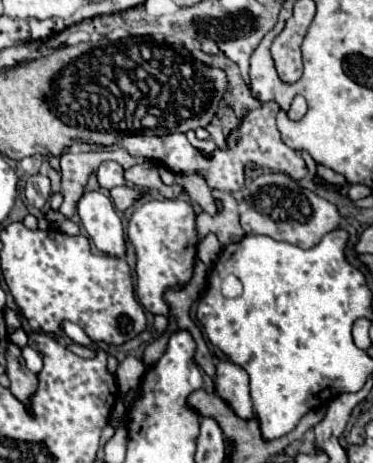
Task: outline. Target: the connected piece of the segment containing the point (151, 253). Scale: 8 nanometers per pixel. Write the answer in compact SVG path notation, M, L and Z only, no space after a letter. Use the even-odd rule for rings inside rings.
M179 199L147 201L135 207L129 227L129 241L137 253L137 297L141 305L151 313L167 315L167 305L163 301L163 291L167 287L187 283L193 275L193 261L197 255L197 233L195 233L195 213L189 203Z

